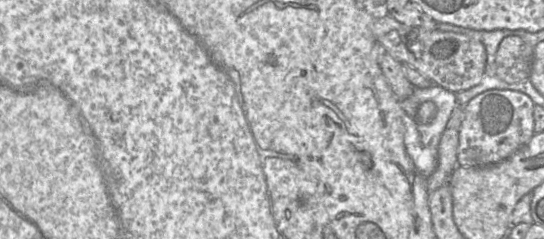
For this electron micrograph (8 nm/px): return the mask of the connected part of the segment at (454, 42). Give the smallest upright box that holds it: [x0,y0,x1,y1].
[372,16,487,93]

